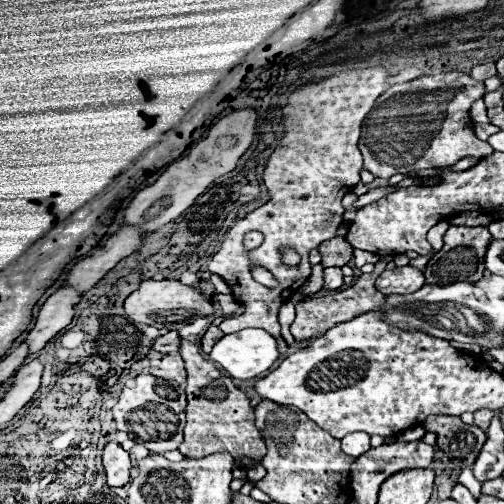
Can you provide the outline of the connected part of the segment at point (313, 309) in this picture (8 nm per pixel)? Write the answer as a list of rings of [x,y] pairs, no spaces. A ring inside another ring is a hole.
[[[377,262],[375,264],[375,272],[373,274],[359,276],[351,288],[341,288],[337,292],[325,292],[325,294],[319,292],[319,296],[311,296],[311,298],[305,298],[303,302],[299,302],[295,306],[295,320],[291,324],[293,338],[297,342],[301,342],[301,340],[313,340],[317,336],[323,336],[335,324],[345,322],[345,320],[351,320],[357,314],[363,314],[367,310],[375,310],[377,304],[383,304],[385,296],[381,292],[377,292],[377,288],[375,288],[375,278],[383,270],[385,270],[385,264],[383,262]]]

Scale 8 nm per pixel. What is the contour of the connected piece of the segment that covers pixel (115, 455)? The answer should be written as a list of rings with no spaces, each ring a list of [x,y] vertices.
[[[109,442],[103,452],[103,466],[107,476],[107,484],[111,488],[125,486],[130,480],[131,460],[129,454],[115,442]]]

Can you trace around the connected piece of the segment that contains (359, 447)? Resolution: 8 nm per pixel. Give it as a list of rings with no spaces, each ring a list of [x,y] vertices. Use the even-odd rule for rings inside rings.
[[[353,432],[341,440],[341,450],[351,458],[365,454],[369,448],[371,448],[371,442],[365,432]]]

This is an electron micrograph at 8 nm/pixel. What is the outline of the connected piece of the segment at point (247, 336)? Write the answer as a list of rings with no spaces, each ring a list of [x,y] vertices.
[[[245,328],[237,334],[223,336],[209,354],[215,364],[237,380],[259,378],[279,356],[277,340],[261,328]]]

